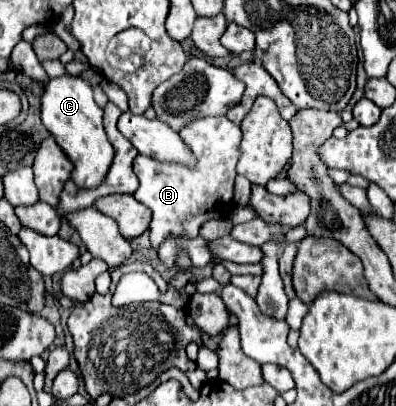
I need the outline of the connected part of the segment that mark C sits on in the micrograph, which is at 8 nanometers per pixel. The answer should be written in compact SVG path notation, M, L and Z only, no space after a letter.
M65 74L61 78L53 78L45 86L45 94L43 94L41 102L43 102L41 120L43 120L45 128L53 134L59 148L73 162L71 180L75 182L75 186L79 190L97 188L103 182L103 178L111 166L113 146L109 144L107 134L103 130L103 124L101 124L103 110L95 104L89 82L81 80L79 76L69 76L69 74Z

